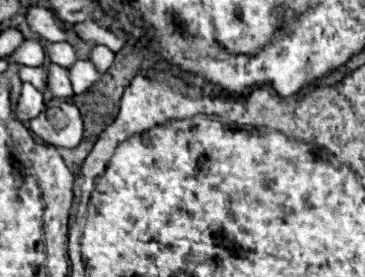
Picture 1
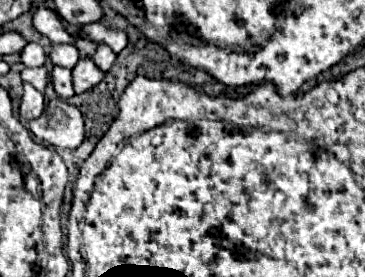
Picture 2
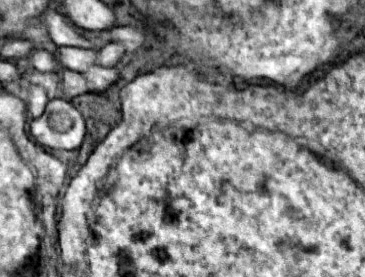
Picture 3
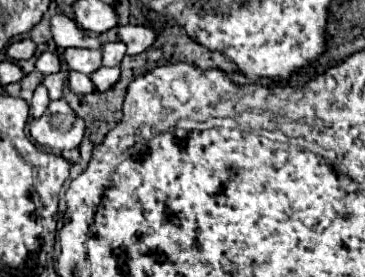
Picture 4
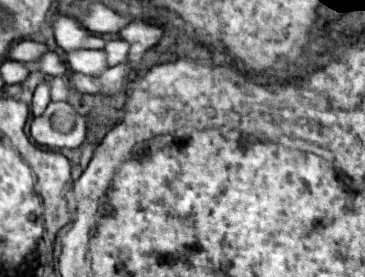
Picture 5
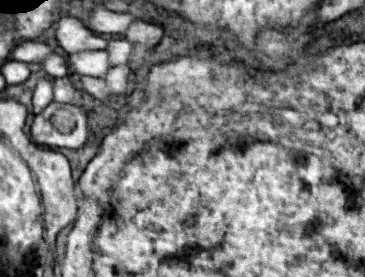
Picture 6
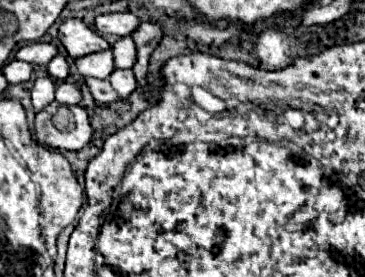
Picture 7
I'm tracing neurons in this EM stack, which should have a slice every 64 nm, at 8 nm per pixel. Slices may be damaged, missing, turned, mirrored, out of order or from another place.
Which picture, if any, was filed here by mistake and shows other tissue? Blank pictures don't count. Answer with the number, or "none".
none

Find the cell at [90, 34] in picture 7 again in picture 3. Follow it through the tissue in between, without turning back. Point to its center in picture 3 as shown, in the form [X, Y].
[62, 33]

